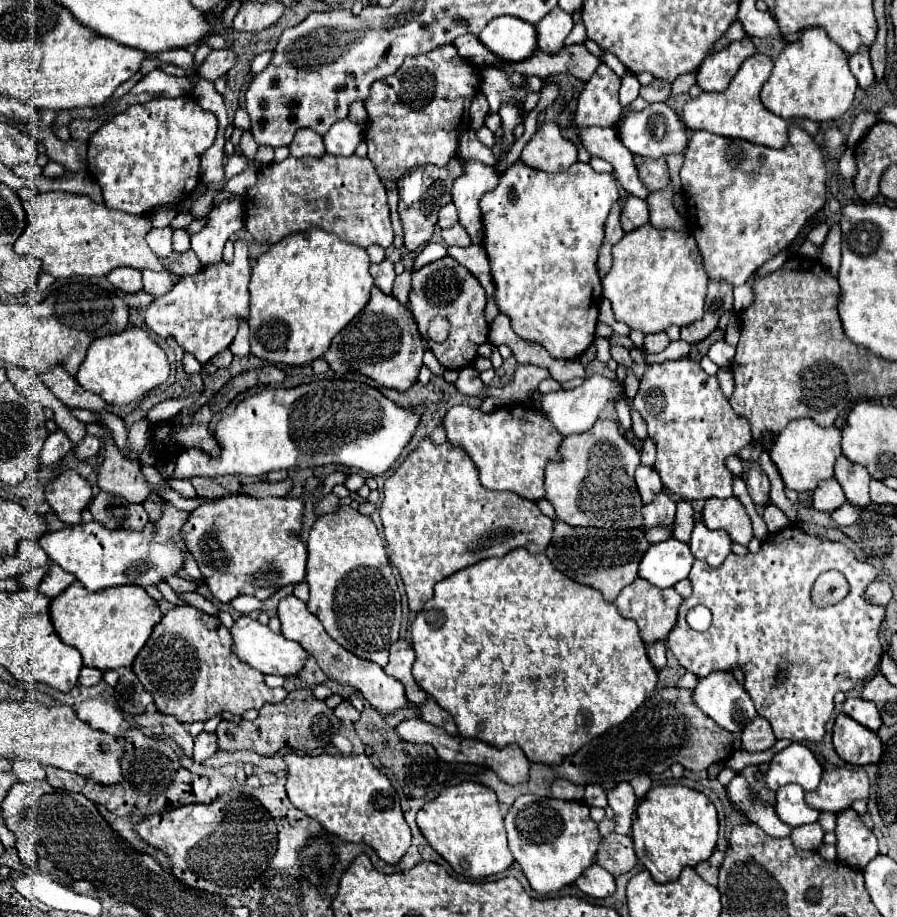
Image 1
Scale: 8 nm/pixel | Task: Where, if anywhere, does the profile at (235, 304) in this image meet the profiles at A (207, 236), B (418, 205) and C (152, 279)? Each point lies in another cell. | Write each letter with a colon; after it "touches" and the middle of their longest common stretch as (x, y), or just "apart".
A: touches (212, 264)
B: apart
C: touches (166, 292)

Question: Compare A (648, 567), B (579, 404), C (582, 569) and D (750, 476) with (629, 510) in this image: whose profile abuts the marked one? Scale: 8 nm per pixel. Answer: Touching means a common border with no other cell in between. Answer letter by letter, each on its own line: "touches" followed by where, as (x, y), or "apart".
A: apart
B: touches (582, 432)
C: touches (597, 527)
D: apart

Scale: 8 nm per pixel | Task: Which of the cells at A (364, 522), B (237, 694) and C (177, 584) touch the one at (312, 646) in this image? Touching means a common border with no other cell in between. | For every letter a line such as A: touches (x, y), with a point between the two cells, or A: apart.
A: touches (337, 641)
B: apart
C: apart

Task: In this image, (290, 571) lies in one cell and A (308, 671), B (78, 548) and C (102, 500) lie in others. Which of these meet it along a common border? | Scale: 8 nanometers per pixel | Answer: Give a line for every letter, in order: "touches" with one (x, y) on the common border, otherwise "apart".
A: apart
B: touches (181, 532)
C: apart

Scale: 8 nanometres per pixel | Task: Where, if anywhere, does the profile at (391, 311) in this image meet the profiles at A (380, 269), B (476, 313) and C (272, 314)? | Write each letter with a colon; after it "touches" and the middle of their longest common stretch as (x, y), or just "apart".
A: touches (381, 289)
B: touches (417, 325)
C: touches (349, 321)

